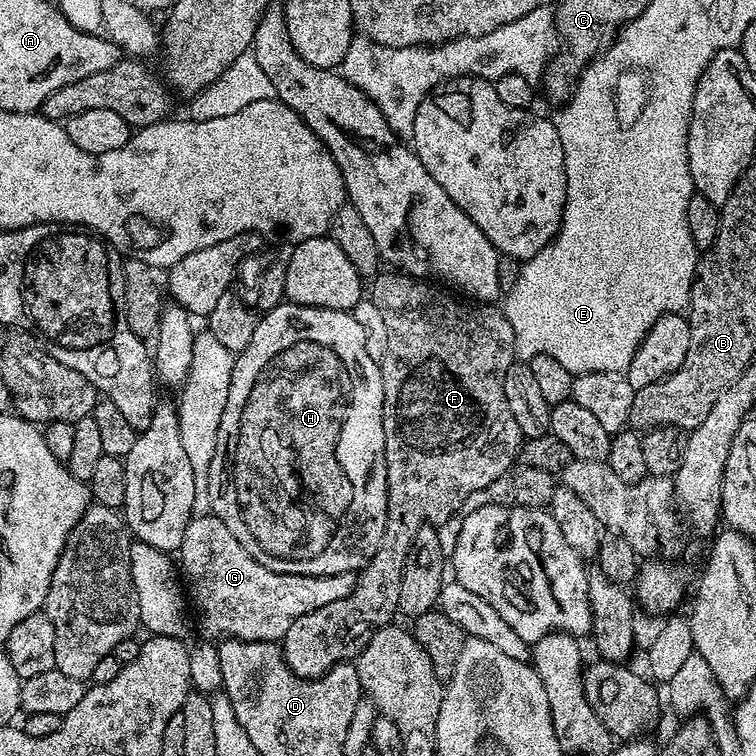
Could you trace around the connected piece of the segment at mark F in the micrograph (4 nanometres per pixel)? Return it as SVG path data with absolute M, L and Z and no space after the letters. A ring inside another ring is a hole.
M396 270L381 271L371 284L370 298L386 321L386 354L378 362L384 391L384 457L388 487L386 534L382 534L380 549L374 558L360 569L356 586L346 598L330 602L330 606L321 606L319 610L310 610L310 614L302 614L302 618L286 630L282 641L284 661L293 674L303 680L316 680L335 664L355 661L370 642L373 632L397 619L402 570L418 530L425 527L426 522L453 519L456 511L459 513L463 509L471 492L493 487L497 483L495 480L504 475L505 479L513 471L526 439L518 430L518 422L514 422L510 402L506 402L506 370L510 370L517 354L514 330L503 311L488 302L465 302L455 295L443 296L435 283Z

